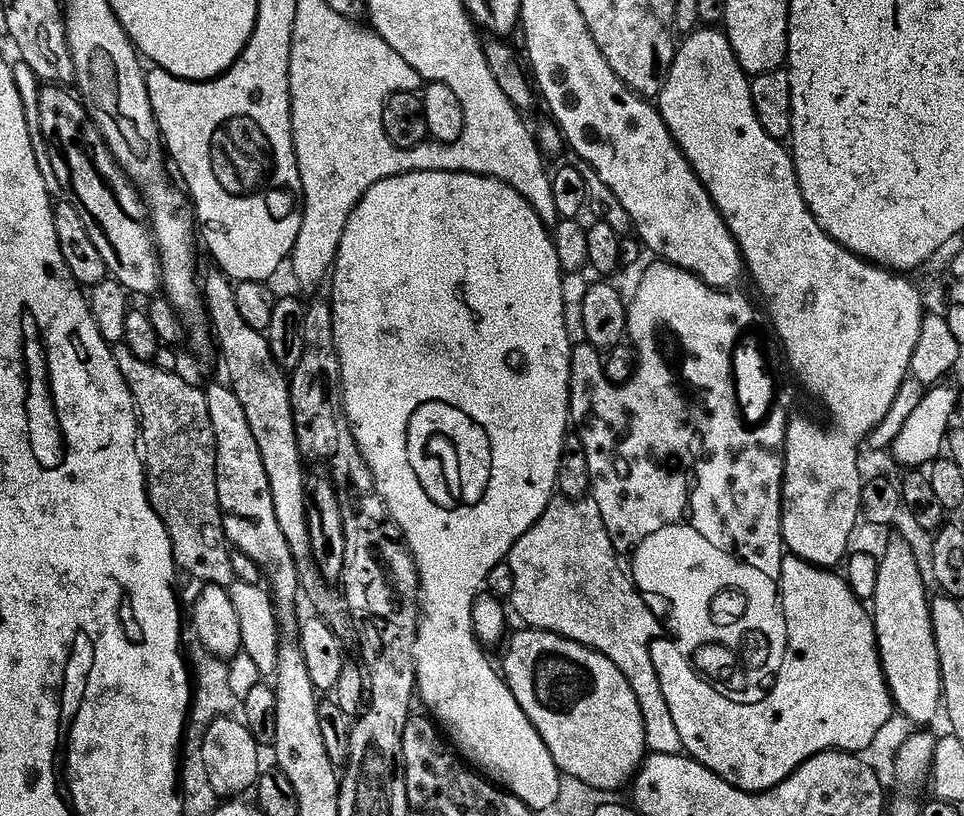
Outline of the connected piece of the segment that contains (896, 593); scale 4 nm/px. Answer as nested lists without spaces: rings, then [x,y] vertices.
[[[902,536],[892,537],[880,556],[878,585],[872,601],[876,641],[879,644],[880,664],[891,690],[897,711],[917,727],[930,726],[939,710],[941,713],[943,684],[941,659],[933,630],[930,595],[911,544]]]

